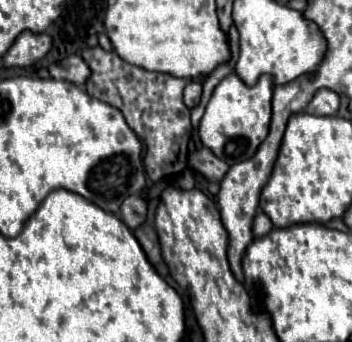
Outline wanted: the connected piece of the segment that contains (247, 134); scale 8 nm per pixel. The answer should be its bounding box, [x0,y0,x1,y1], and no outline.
[198,72,274,166]

